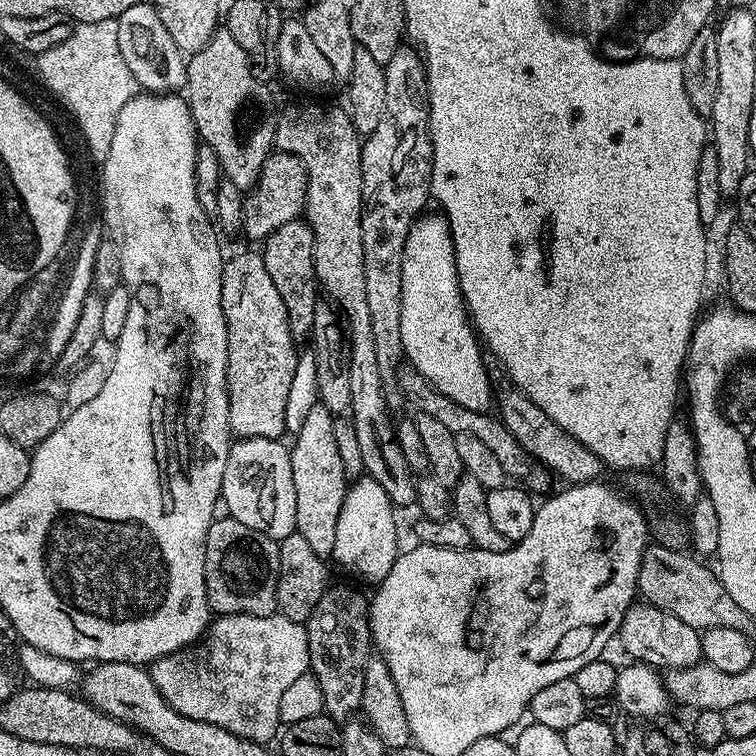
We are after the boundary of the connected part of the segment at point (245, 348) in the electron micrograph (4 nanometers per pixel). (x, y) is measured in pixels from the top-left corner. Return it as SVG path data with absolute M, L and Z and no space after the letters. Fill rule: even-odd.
M259 251L236 252L225 259L222 270L222 314L226 318L228 331L228 409L232 435L242 440L281 439L286 432L286 398L294 376L298 344L290 334L290 322L286 322L286 306L282 306L282 294L278 294Z

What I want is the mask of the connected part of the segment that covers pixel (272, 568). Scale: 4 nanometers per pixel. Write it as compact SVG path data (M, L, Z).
M234 519L213 520L206 534L206 594L216 616L270 616L277 611L276 583L280 545Z

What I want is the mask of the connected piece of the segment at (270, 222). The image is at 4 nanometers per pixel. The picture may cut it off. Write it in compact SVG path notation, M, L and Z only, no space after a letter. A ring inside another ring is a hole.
M273 150L266 158L266 162L262 162L262 170L256 185L245 195L243 235L248 235L256 242L262 242L267 236L274 234L278 226L286 226L286 222L301 219L306 202L307 181L306 166L302 166L297 156Z

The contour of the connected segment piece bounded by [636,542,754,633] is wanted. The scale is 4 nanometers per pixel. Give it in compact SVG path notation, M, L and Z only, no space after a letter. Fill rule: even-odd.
M656 542L644 550L644 561L636 579L639 595L655 608L666 610L666 614L674 614L674 618L682 618L686 626L694 626L701 630L714 626L730 626L734 630L751 633L754 622L730 598L726 586L722 586L719 575L707 568L703 559L684 550L666 548Z

